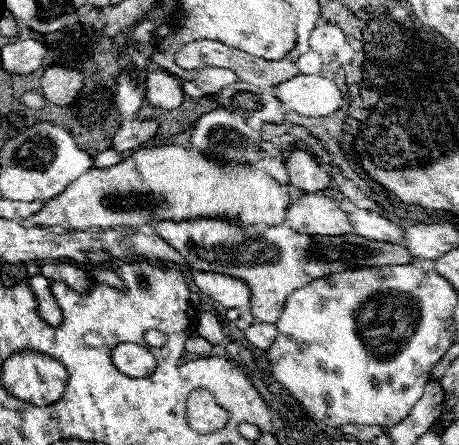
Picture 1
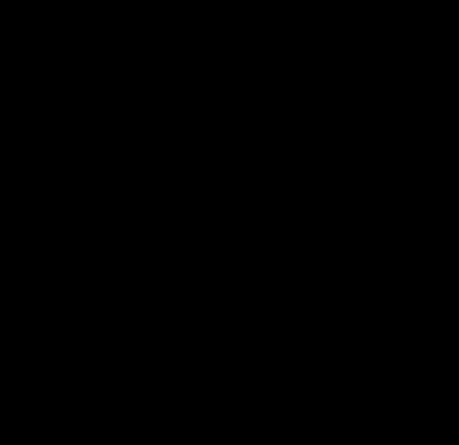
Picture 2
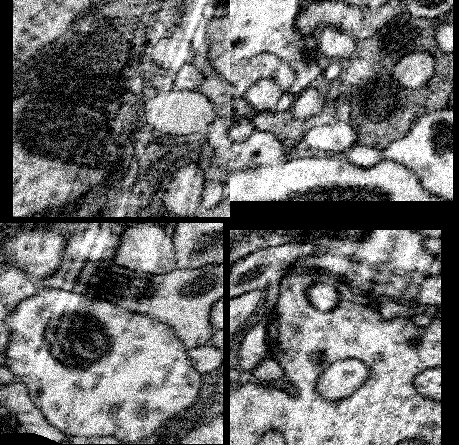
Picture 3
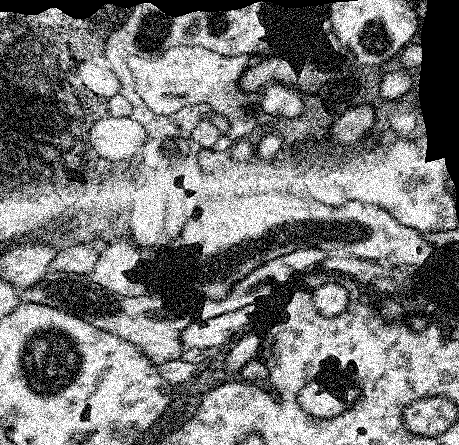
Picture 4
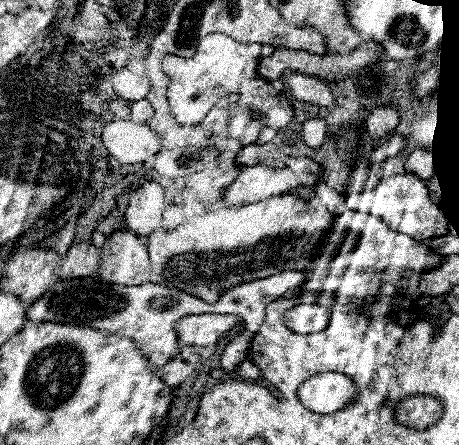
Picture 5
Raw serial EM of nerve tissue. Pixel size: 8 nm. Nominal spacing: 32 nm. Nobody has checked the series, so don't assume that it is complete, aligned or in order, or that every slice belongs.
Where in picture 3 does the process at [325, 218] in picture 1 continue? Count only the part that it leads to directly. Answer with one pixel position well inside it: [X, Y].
[149, 251]

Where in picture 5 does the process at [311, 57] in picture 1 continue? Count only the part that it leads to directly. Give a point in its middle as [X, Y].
[142, 111]

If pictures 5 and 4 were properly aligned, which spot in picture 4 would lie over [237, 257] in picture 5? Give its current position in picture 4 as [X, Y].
[249, 245]

